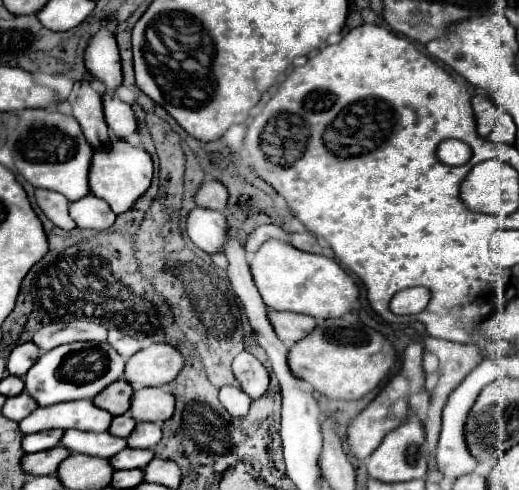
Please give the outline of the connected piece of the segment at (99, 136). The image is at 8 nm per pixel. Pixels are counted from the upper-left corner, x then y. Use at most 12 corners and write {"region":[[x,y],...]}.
{"region":[[86,81],[74,85],[68,97],[94,149],[112,143],[102,113],[100,93]]}

